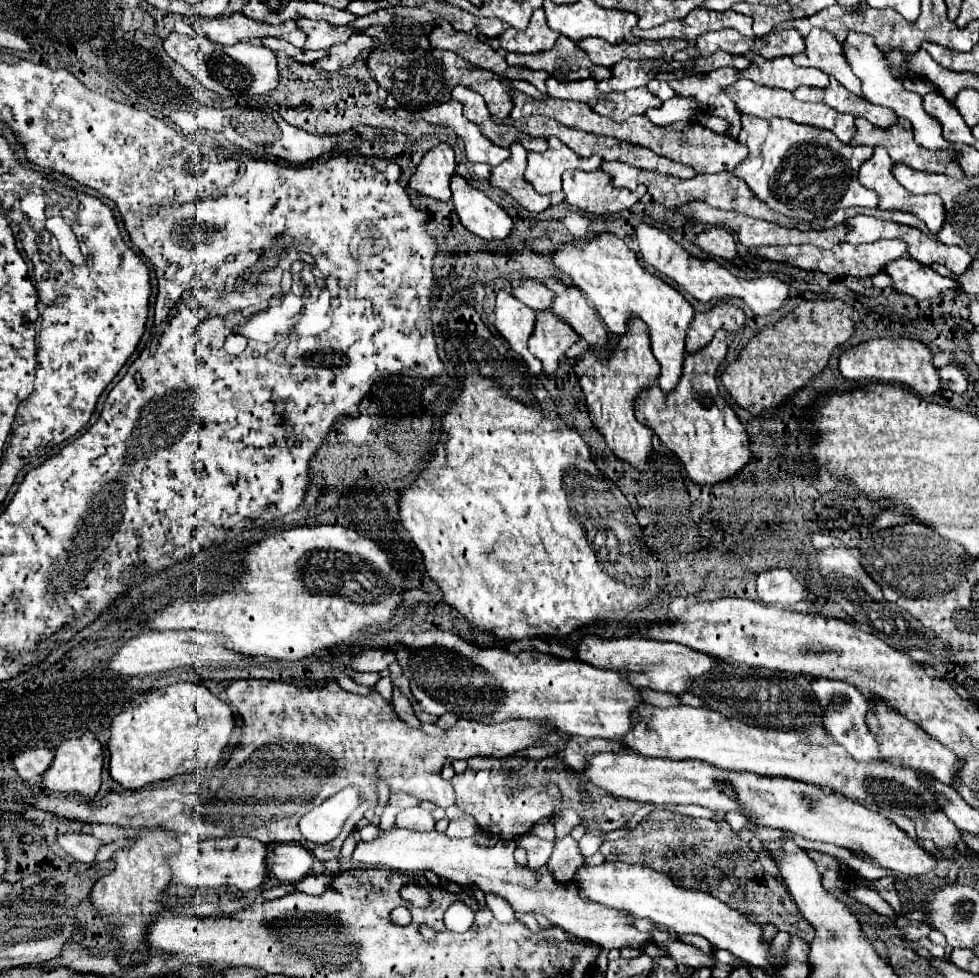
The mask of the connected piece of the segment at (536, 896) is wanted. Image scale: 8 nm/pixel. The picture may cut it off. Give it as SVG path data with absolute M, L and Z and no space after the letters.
M394 827L388 831L380 831L380 837L370 843L360 841L352 853L352 859L370 869L390 869L390 871L412 873L412 875L434 871L438 877L460 885L466 891L472 891L474 887L478 887L484 895L494 893L506 899L514 913L544 915L552 925L558 925L564 931L570 931L578 937L590 939L602 945L604 949L620 949L624 945L642 947L646 941L648 943L652 941L648 933L638 933L632 927L632 923L624 917L622 911L582 899L572 881L566 887L558 885L546 865L536 871L528 869L526 865L520 867L512 857L514 849L516 845L512 841L498 841L494 847L480 847L472 837L450 839L444 833L436 833L436 831L414 833L414 831Z

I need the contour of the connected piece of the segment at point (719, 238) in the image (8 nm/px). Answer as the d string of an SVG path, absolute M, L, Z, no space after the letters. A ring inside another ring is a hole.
M708 227L696 237L696 243L710 253L712 257L720 259L736 259L736 241L734 235L724 227Z

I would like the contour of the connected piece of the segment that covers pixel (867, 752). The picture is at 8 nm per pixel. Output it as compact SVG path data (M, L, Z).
M816 679L812 685L814 685L816 697L826 709L822 723L830 731L834 741L840 743L856 761L862 761L862 763L878 761L878 745L874 741L874 735L868 731L864 723L864 715L870 705L870 699L864 697L858 689L832 689L832 681L826 681L826 679Z

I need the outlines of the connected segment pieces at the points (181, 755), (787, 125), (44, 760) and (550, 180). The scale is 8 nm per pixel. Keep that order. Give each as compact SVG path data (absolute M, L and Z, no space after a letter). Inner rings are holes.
M172 683L140 695L140 703L128 703L110 725L110 777L124 789L140 789L158 779L180 773L196 773L222 759L234 731L230 707L214 697L204 683Z
M742 115L738 141L746 145L750 153L734 169L734 175L744 179L760 201L786 217L812 221L816 217L826 217L840 207L878 207L878 195L866 191L866 187L858 183L858 169L874 153L872 147L850 147L828 131L798 125L790 119L762 119L756 115ZM796 147L806 147L798 161ZM818 155L830 155L830 163L816 159Z
M28 749L14 759L14 769L24 781L38 779L48 769L52 757L54 753L50 749Z
M548 139L546 153L528 153L528 167L524 177L534 185L538 193L556 193L560 191L560 177L566 169L594 171L600 167L600 163L602 157L598 155L582 159L558 139Z

